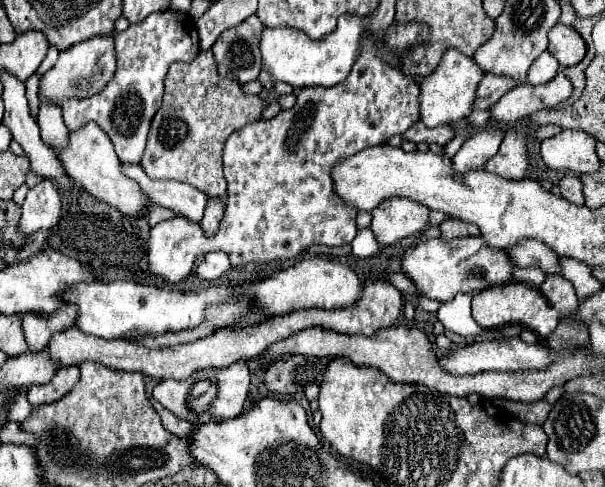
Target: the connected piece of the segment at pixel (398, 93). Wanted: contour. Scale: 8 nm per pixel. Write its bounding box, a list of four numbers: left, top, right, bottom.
[148,23,428,283]

